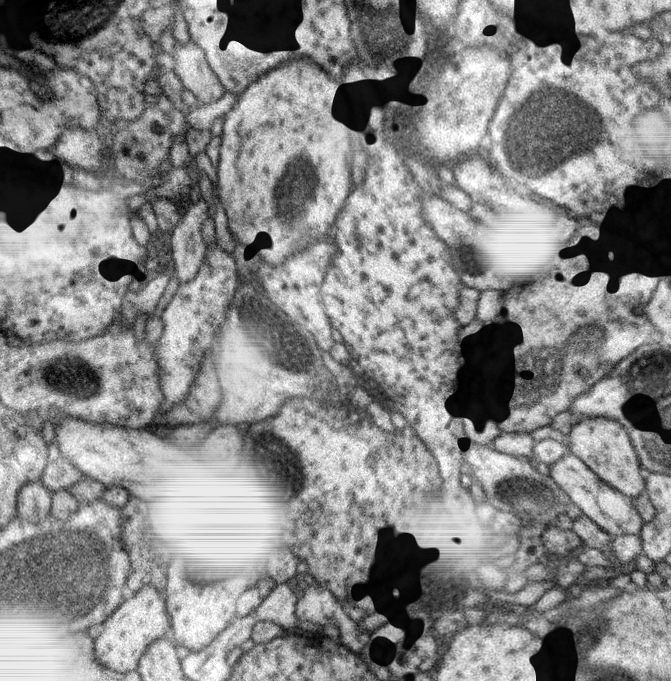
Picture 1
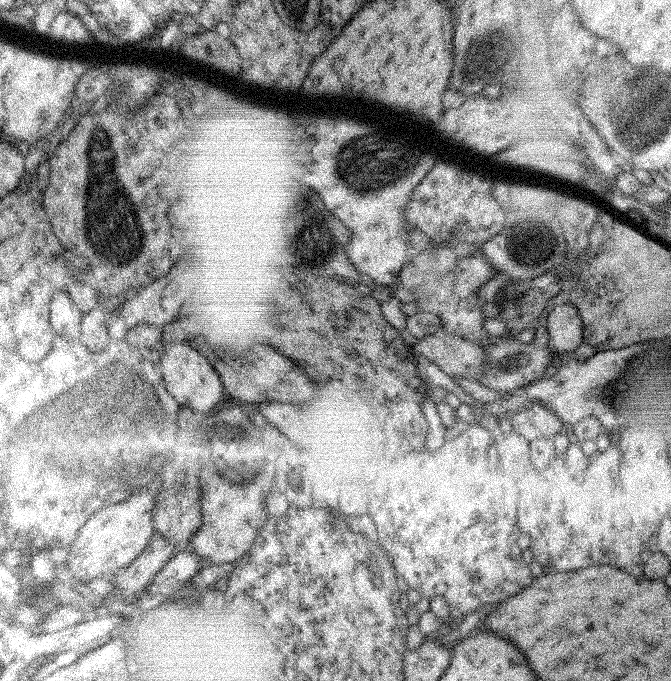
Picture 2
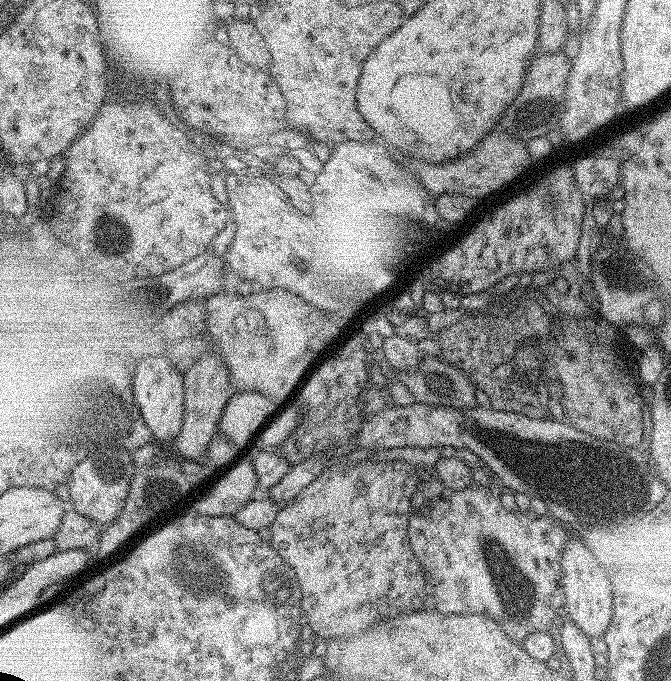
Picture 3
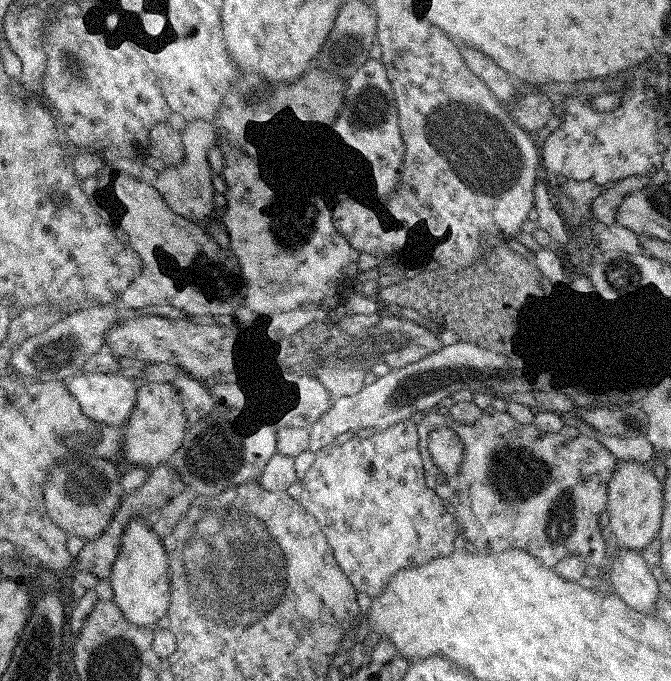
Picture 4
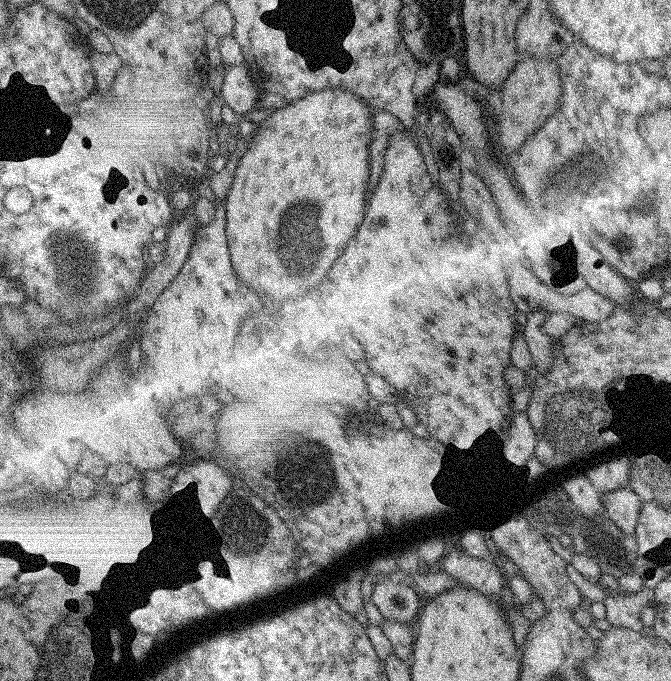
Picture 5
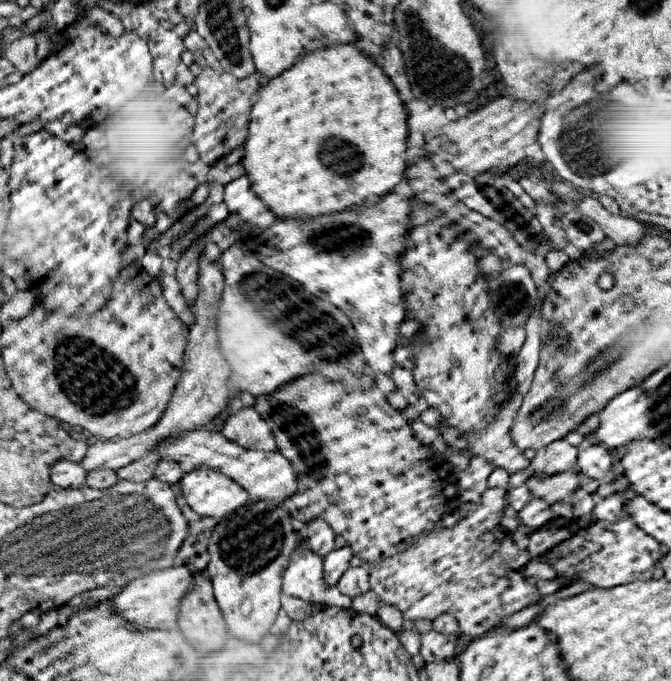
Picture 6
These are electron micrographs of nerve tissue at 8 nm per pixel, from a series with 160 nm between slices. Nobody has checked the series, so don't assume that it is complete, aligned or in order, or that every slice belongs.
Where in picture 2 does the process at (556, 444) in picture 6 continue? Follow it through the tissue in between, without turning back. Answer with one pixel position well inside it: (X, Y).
(534, 421)

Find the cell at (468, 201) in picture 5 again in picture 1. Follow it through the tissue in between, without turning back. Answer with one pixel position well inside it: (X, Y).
(475, 176)

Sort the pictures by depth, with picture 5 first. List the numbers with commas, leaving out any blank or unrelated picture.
5, 1, 6, 2, 3, 4

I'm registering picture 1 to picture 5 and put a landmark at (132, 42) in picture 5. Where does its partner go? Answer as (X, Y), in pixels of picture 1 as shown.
(85, 71)

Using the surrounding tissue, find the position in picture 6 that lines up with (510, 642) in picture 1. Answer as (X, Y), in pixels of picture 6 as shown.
(532, 627)

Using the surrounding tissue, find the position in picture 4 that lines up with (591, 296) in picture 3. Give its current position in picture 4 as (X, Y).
(539, 217)

